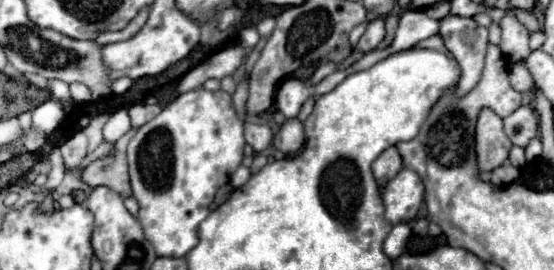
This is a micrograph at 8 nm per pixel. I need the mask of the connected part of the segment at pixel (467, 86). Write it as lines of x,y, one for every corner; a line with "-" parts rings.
446,17
442,19
440,37
446,49
458,59
462,67
462,79
454,91
454,97
464,97
470,93
482,77
484,57
488,49
488,29
480,27
472,19

